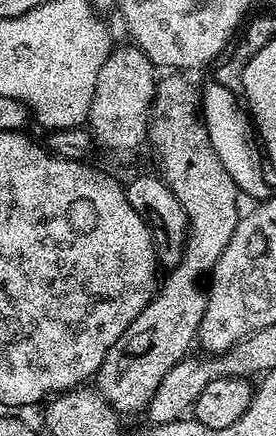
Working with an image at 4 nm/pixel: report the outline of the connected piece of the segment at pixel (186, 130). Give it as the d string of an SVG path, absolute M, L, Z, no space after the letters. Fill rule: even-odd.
M167 73L155 84L155 102L151 104L151 121L149 124L149 147L155 150L159 158L158 174L163 182L173 189L177 201L181 201L181 209L187 214L187 245L183 249L183 256L176 267L166 272L165 278L158 284L155 295L144 307L144 311L136 317L131 325L125 329L122 337L109 348L98 374L93 379L97 393L109 404L114 411L142 412L151 404L151 398L163 384L163 379L180 363L188 358L187 351L197 343L201 317L205 313L207 304L207 287L204 280L210 276L215 262L225 253L225 245L229 245L229 237L233 237L233 229L237 229L241 218L239 200L241 195L235 188L233 178L225 171L224 165L214 152L213 142L209 139L206 125L201 118L200 92L187 80L183 73Z

